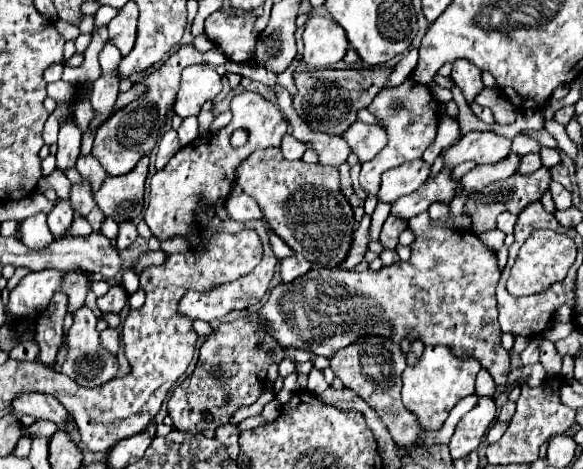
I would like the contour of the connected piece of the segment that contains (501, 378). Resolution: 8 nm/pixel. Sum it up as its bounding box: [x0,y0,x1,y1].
[257,214,509,384]

